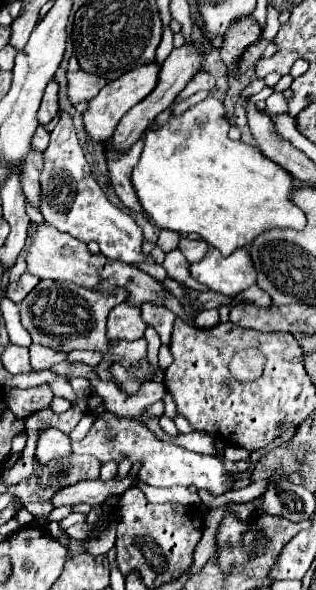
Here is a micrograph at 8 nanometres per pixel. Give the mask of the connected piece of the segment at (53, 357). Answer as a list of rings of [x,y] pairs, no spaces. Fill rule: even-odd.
[[[31,345],[29,347],[29,353],[31,353],[31,367],[33,371],[43,371],[43,369],[49,369],[51,365],[55,363],[61,363],[67,359],[65,353],[59,353],[59,351],[53,351],[45,345]]]

